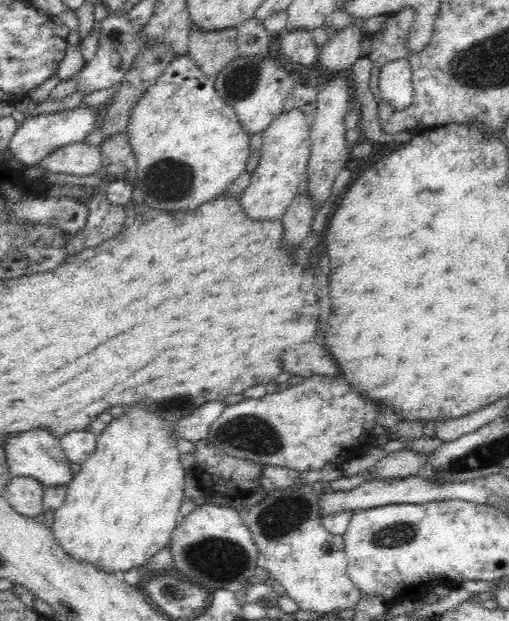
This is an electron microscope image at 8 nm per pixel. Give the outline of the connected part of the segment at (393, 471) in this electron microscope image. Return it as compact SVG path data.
M403 449L387 454L368 471L374 479L401 479L416 475L416 472L426 464L426 460L429 460L428 454Z

